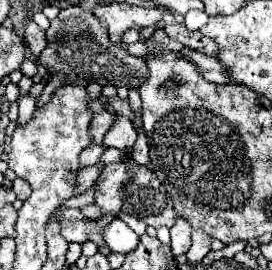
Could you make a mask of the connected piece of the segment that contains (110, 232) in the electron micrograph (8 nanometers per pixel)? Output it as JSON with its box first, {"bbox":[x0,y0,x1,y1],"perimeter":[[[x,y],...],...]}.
{"bbox":[104,220,140,254],"perimeter":[[[112,220],[106,230],[104,230],[104,240],[108,244],[108,248],[112,252],[122,252],[122,254],[128,254],[130,250],[134,250],[140,242],[140,236],[128,228],[122,220]]]}

